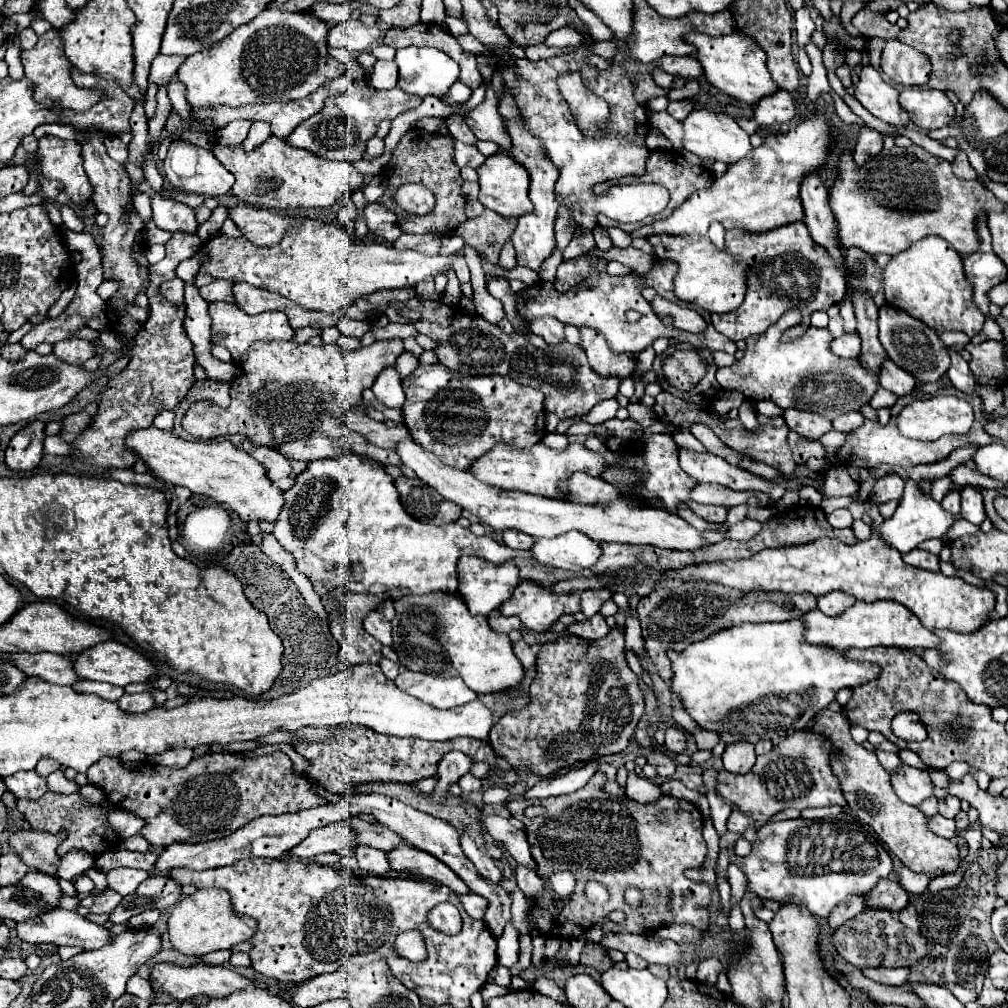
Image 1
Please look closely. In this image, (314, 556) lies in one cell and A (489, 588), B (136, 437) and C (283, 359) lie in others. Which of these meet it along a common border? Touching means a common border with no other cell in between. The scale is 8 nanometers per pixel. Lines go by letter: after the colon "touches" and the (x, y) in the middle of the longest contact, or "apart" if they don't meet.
A: touches (477, 557)
B: touches (281, 507)
C: touches (349, 452)

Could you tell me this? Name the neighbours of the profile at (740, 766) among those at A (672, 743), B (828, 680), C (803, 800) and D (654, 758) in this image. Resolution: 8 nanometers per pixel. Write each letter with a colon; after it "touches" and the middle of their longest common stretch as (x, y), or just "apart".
A: apart
B: touches (741, 741)
C: touches (744, 773)
D: apart

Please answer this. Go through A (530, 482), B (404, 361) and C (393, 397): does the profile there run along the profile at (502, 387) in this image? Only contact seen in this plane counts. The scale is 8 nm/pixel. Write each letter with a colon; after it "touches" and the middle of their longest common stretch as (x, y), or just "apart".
A: touches (501, 441)
B: touches (411, 372)
C: touches (403, 393)

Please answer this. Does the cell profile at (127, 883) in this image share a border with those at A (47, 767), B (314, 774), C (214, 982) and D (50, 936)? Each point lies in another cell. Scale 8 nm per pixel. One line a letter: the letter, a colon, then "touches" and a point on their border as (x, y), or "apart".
A: apart
B: apart
C: apart
D: apart

